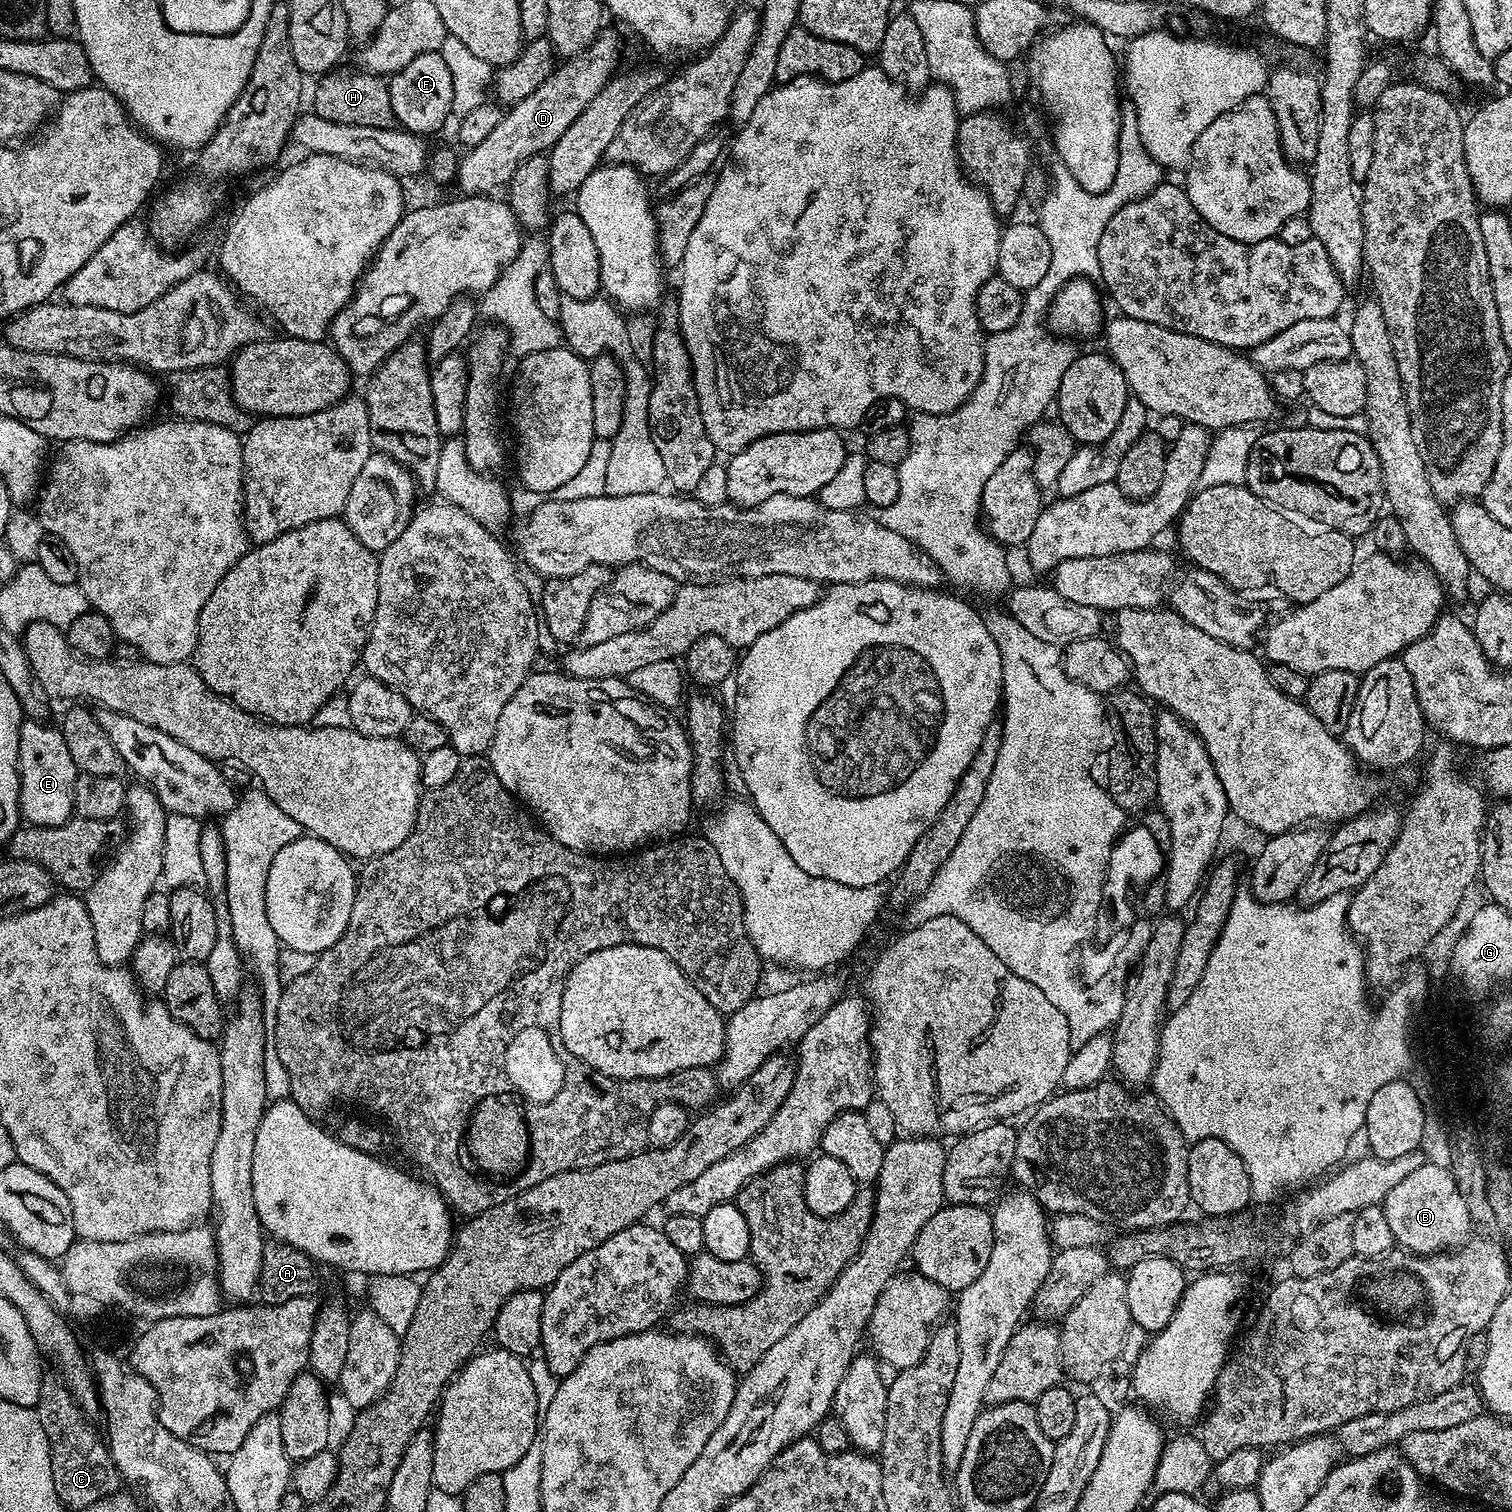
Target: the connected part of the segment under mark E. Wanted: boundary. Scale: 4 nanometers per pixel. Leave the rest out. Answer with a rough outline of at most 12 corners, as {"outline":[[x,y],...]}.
{"outline":[[31,718],[18,738],[20,815],[73,819],[78,773],[55,723]]}

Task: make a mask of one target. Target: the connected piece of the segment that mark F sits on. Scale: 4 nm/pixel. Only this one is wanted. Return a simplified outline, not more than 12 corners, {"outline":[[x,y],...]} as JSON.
{"outline":[[439,52],[388,80],[405,132],[431,137],[452,116],[453,81]]}

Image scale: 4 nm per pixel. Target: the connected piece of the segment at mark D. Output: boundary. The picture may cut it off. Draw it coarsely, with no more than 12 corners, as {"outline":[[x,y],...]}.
{"outline":[[601,30],[460,160],[465,196],[547,154],[620,64]]}

